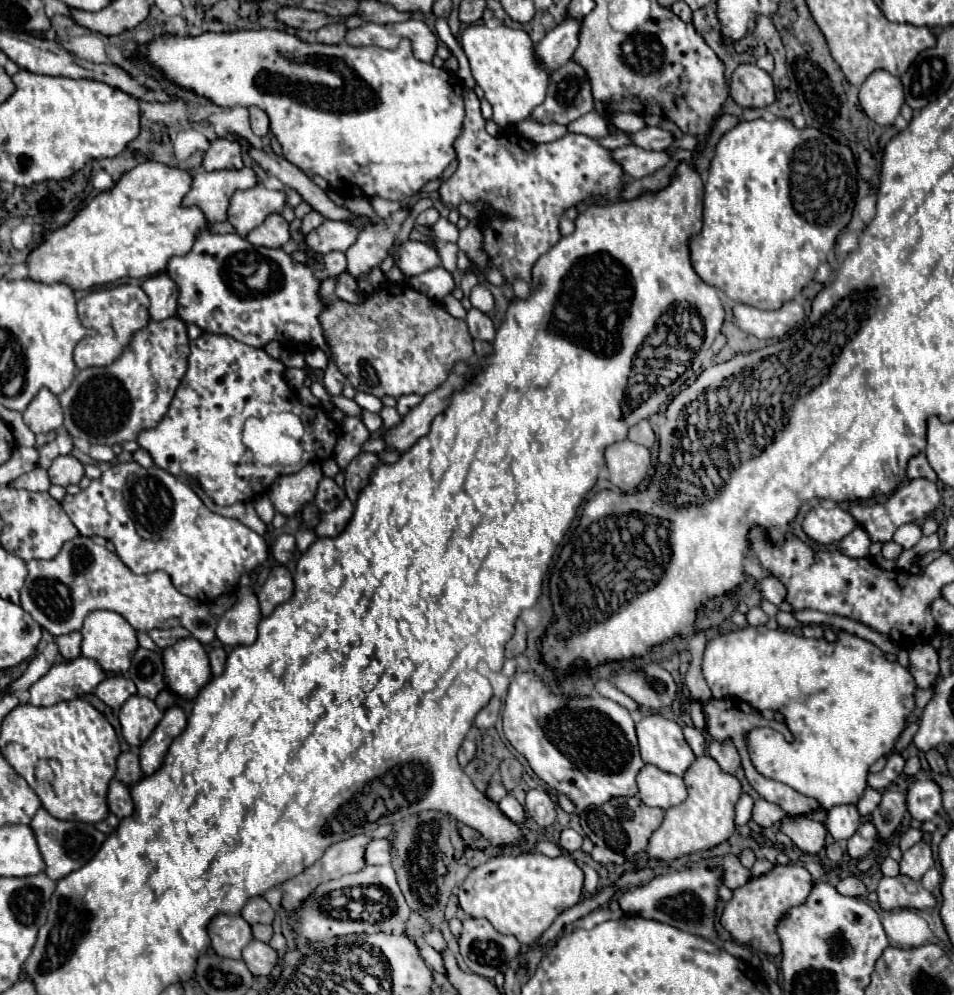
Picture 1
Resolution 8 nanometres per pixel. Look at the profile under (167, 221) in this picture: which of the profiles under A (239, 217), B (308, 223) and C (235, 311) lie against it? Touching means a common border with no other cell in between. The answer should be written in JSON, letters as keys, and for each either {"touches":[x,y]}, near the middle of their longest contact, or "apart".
{"A":"apart","B":"apart","C":{"touches":[188,251]}}

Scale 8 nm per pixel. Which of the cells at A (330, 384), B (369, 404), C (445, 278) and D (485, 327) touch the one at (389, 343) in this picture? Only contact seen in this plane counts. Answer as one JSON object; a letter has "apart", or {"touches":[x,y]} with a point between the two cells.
{"A":{"touches":[339,370]},"B":{"touches":[369,394]},"C":{"touches":[423,293]},"D":{"touches":[468,329]}}

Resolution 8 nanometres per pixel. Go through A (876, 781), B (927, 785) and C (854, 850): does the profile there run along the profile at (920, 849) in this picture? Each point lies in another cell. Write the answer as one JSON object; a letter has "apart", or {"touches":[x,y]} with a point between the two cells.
{"A":"apart","B":"apart","C":"apart"}

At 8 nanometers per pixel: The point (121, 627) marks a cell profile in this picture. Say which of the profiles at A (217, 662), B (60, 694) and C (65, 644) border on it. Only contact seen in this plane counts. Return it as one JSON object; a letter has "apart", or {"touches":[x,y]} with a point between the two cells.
{"A":"apart","B":{"touches":[94,660]},"C":{"touches":[80,643]}}

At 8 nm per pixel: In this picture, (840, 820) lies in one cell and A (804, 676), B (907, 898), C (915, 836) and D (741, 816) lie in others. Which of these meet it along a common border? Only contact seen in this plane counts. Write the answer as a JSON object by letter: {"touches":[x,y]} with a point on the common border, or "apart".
{"A":{"touches":[841,804]},"B":"apart","C":"apart","D":"apart"}

